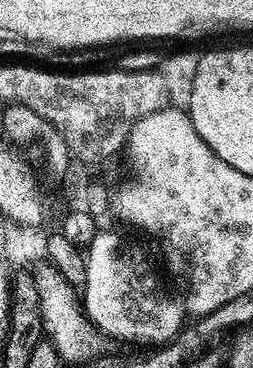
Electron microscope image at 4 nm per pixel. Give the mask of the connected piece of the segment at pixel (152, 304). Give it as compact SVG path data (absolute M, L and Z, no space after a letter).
M102 228L97 232L95 239L87 246L85 266L87 279L83 290L83 308L106 338L130 341L133 345L149 345L145 347L161 347L182 332L181 320L185 313L180 303L157 289L156 275L148 273L144 263L136 261L125 250L115 230Z

